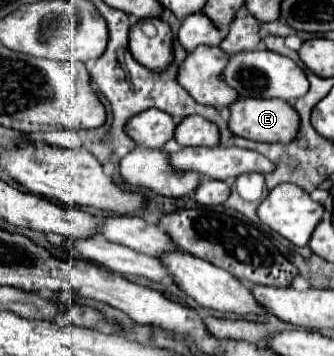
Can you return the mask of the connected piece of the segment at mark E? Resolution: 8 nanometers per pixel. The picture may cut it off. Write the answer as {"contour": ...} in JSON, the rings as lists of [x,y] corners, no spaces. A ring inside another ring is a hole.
{"contour":[[[238,99],[234,105],[230,105],[230,119],[228,127],[234,135],[250,139],[250,141],[262,141],[262,143],[292,143],[294,137],[300,131],[300,115],[294,111],[294,107],[288,101],[282,99]]]}

